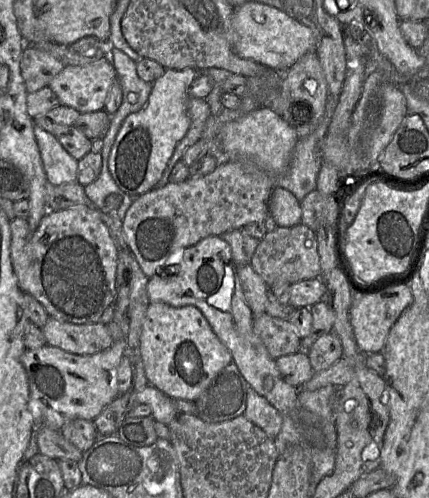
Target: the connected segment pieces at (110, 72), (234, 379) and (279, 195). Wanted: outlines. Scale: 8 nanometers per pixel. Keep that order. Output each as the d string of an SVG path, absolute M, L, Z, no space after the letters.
M106 57L87 65L65 66L48 87L60 105L83 114L104 109L109 90L116 80L117 72Z
M235 362L223 368L212 380L209 387L197 398L196 415L205 422L219 423L243 415L246 409L247 391L251 387L240 373Z
M274 187L268 208L278 227L293 227L302 223L300 202L285 188Z

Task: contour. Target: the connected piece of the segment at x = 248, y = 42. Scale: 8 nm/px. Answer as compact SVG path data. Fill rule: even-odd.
M246 2L233 8L232 26L237 35L236 52L269 69L285 72L302 56L316 51L318 40L314 31L285 10L258 2Z

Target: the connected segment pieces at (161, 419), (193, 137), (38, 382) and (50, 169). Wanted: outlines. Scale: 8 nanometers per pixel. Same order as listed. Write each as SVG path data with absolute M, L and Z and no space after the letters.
M148 385L135 395L135 405L147 404L155 419L154 429L159 438L170 440L168 425L178 415L175 399L170 398L158 388Z
M191 98L188 103L188 114L191 125L186 135L176 145L163 175L154 188L162 187L169 182L169 176L176 163L182 158L185 151L202 138L206 122L211 116L210 106L205 99Z
M115 309L113 321L121 328L124 338L113 341L105 351L92 355L77 355L48 344L35 350L24 351L21 363L28 379L28 409L34 420L34 428L61 430L70 420L93 421L119 396L117 371L127 346L129 318L126 313Z
M38 125L33 127L47 181L52 185L77 182L78 160L73 158L57 138Z

